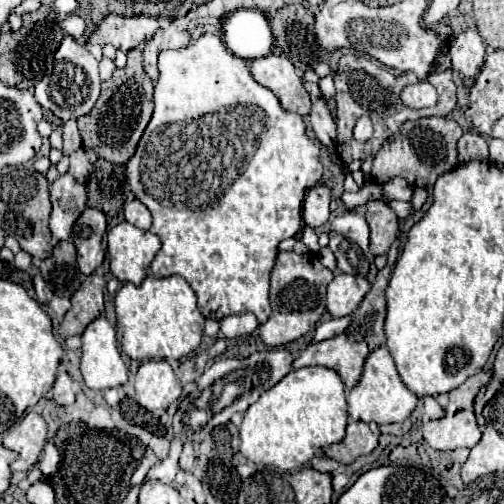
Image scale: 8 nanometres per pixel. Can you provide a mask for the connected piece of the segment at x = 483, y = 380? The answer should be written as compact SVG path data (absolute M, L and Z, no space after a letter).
M478 372L474 376L470 376L462 386L454 388L450 394L446 396L438 396L438 402L444 406L444 400L446 400L446 406L444 410L450 412L450 410L464 410L464 408L472 408L472 402L478 394L478 390L482 386L486 386L490 380L490 374L488 372Z

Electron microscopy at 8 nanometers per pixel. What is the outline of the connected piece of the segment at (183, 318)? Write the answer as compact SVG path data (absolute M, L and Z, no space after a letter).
M148 274L140 286L126 282L114 298L114 308L118 318L116 330L120 334L120 346L132 360L180 360L200 344L204 316L196 308L194 290L182 276L156 278Z

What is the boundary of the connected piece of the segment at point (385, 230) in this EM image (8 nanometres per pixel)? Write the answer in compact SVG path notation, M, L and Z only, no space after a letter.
M370 200L362 206L350 208L366 218L370 226L370 250L374 256L386 254L398 236L398 216L384 200Z

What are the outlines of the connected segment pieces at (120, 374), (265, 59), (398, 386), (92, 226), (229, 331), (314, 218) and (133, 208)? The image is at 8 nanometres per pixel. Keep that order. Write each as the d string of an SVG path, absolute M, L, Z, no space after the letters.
M96 318L82 332L82 376L88 388L108 390L126 384L128 370L120 358L116 330L104 318Z
M268 54L256 58L250 64L250 72L258 84L270 88L276 94L286 110L300 116L306 116L310 112L310 94L304 90L294 64L286 56Z
M382 346L368 356L368 360L364 364L364 374L362 374L358 386L354 386L348 392L348 414L352 420L364 420L364 422L376 422L376 424L404 422L416 408L416 402L418 402L416 394L412 394L404 386L388 348Z
M86 208L72 226L72 240L78 250L78 268L92 274L104 260L102 238L106 234L106 216L98 208Z
M234 314L220 320L220 332L226 338L248 336L258 328L258 320L254 314Z
M316 184L304 198L302 220L306 222L306 226L318 228L328 222L328 216L330 216L330 190L322 184Z
M128 200L124 204L124 212L126 212L126 220L142 230L148 230L150 224L152 224L152 216L150 216L150 210L140 202L140 200Z

